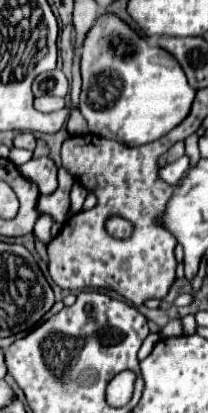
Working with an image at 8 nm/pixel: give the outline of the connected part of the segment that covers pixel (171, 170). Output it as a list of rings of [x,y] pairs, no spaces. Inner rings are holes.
[[[184,155],[183,158],[179,158],[175,160],[175,162],[171,162],[171,164],[167,164],[159,170],[159,177],[163,178],[167,184],[171,184],[171,186],[175,186],[181,178],[183,178],[183,174],[185,174],[185,170],[189,168],[189,158],[187,155]]]

